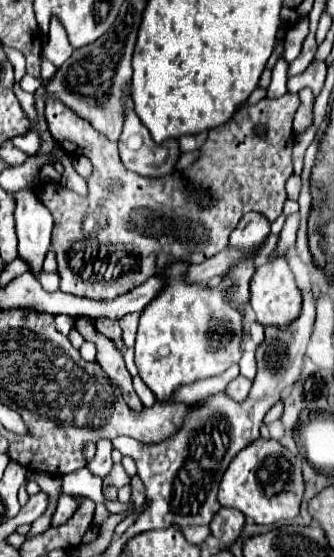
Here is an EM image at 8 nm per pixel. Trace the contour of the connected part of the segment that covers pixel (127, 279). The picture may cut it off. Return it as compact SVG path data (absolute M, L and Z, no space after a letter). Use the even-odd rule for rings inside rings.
M285 93L279 99L261 99L257 105L243 107L237 115L233 115L233 123L225 123L225 127L217 127L217 131L209 131L205 145L201 147L201 157L185 171L185 179L193 185L207 185L211 193L217 195L219 203L211 209L199 209L191 199L189 191L183 185L183 175L169 175L163 179L145 179L137 173L131 173L123 167L117 143L109 139L99 139L95 149L91 147L93 173L87 179L87 195L79 195L69 191L65 185L49 183L37 191L37 197L51 211L55 219L53 229L53 249L59 265L61 291L91 299L113 299L121 293L127 293L135 285L145 279L157 275L163 267L175 261L201 263L213 255L217 255L227 243L231 231L237 227L239 219L247 211L263 213L271 223L283 211L283 203L287 199L285 181L291 177L291 149L293 149L293 115L299 107L297 93ZM257 127L265 127L263 133L257 133Z

